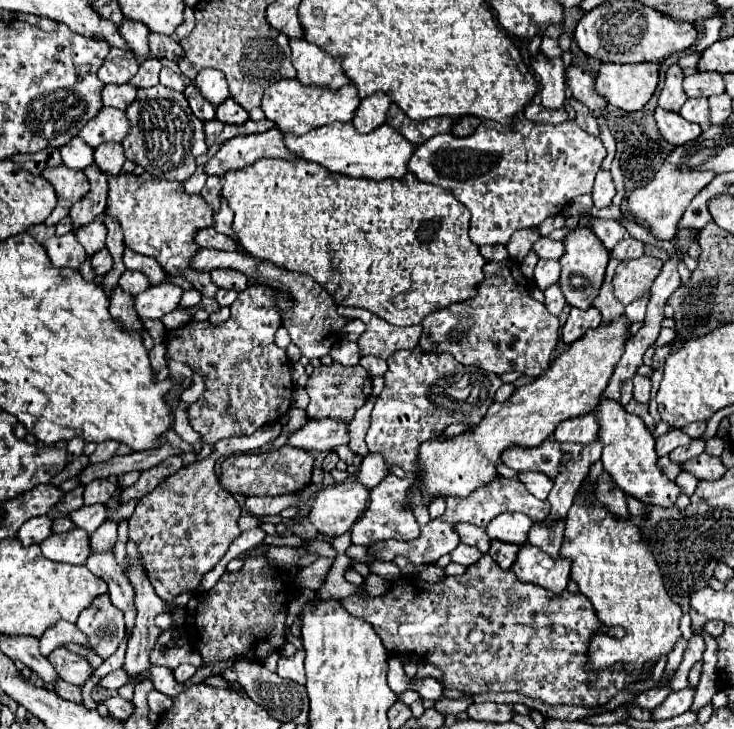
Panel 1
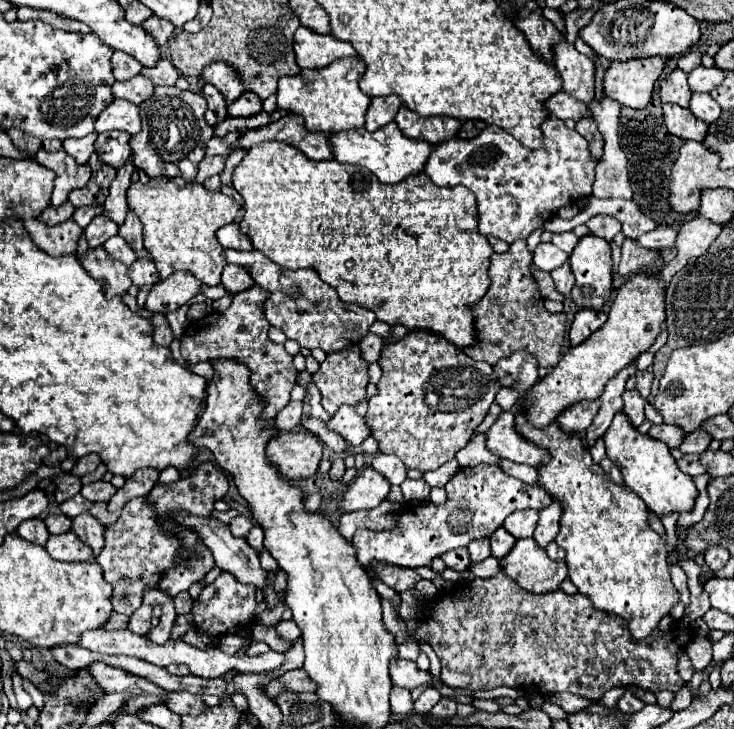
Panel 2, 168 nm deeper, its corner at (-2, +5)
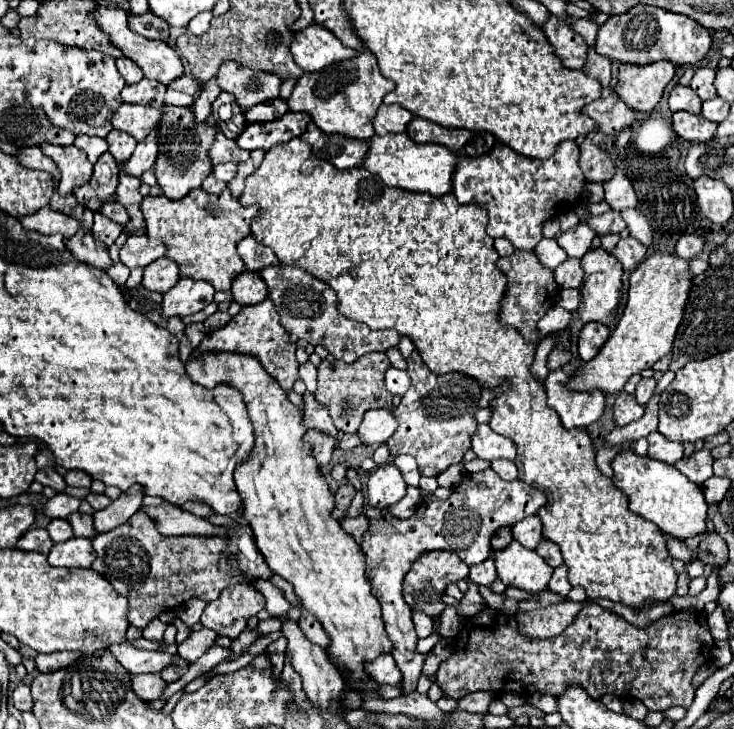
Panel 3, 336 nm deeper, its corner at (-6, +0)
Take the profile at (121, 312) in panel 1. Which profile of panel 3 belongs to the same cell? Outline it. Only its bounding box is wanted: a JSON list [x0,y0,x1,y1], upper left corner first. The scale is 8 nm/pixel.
[66,225,112,271]

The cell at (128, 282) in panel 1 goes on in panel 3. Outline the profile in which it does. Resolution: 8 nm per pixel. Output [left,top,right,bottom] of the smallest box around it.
[144,257,180,293]

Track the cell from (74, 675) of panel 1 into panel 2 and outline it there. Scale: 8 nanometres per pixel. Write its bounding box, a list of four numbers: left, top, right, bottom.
[86,662,142,692]

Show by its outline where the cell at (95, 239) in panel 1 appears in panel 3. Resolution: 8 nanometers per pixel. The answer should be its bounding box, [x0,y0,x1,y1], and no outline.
[92,213,122,247]

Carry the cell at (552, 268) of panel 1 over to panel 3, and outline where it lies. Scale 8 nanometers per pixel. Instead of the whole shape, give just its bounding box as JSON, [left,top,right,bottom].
[534,239,568,269]

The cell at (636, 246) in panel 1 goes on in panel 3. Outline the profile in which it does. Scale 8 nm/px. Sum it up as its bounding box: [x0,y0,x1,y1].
[676,235,704,259]

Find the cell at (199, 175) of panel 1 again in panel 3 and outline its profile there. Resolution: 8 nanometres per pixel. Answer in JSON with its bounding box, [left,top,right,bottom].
[214,163,236,183]

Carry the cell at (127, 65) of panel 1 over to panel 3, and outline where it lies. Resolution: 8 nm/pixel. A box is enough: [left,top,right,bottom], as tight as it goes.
[116,57,144,85]

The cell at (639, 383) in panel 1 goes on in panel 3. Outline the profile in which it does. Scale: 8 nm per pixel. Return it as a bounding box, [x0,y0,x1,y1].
[634,379,656,405]

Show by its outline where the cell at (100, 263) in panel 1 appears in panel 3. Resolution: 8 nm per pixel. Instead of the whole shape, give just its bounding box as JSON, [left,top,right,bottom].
[120,235,166,269]

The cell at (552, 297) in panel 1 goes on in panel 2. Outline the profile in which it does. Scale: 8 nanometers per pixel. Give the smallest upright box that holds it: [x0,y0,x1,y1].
[550,262,574,298]

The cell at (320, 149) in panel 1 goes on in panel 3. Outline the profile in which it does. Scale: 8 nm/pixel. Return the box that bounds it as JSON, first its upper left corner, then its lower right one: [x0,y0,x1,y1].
[364,133,458,197]

